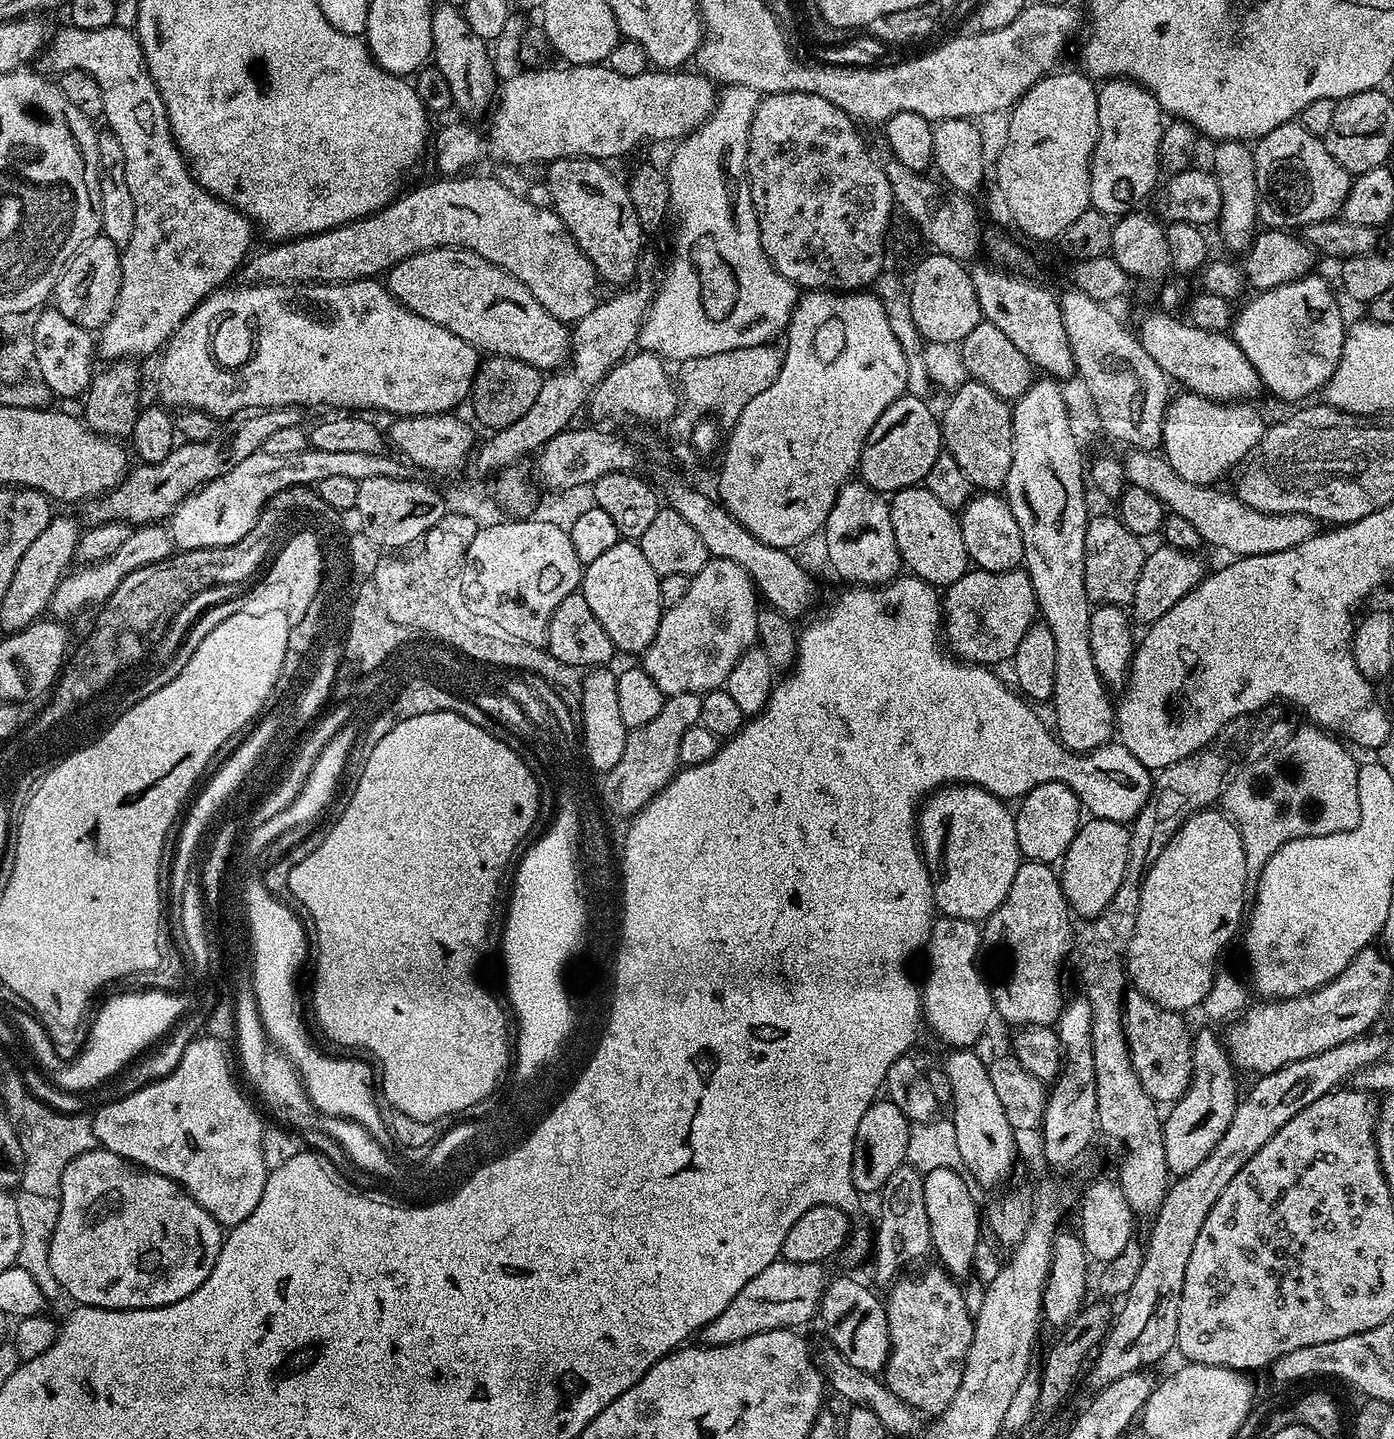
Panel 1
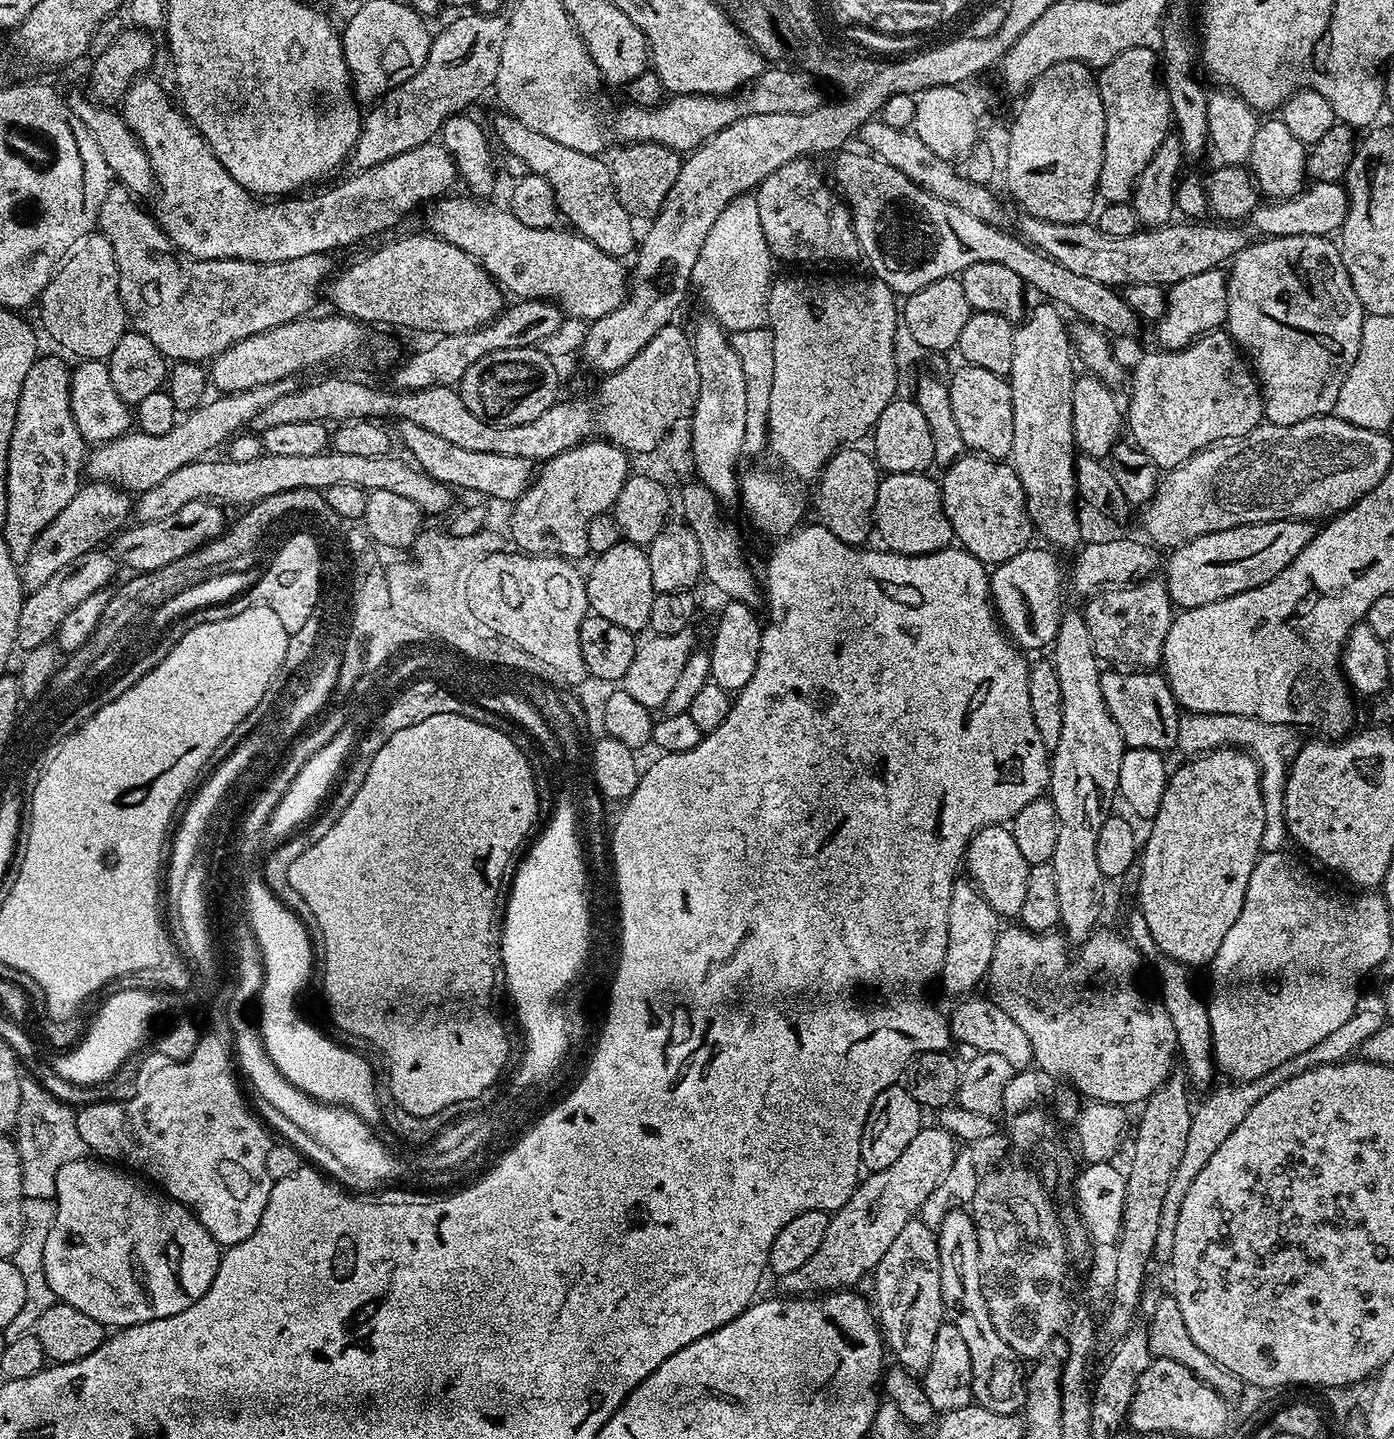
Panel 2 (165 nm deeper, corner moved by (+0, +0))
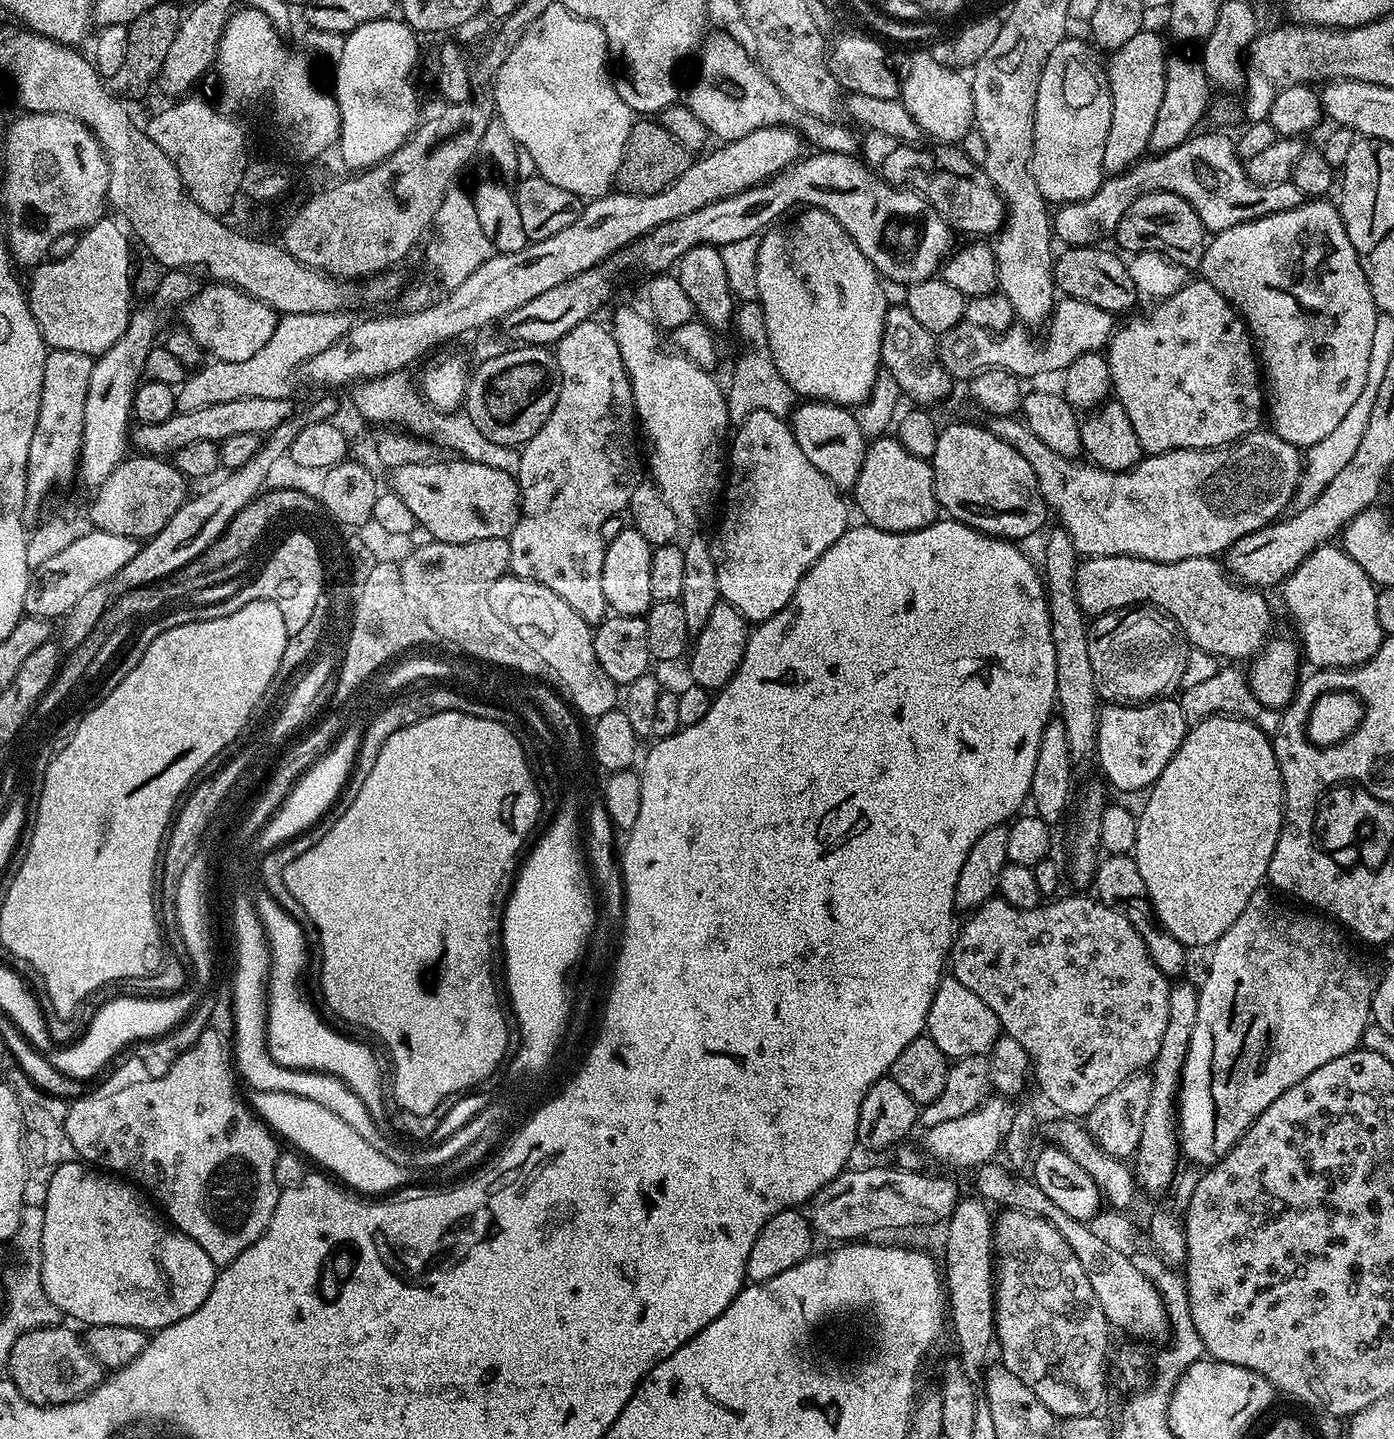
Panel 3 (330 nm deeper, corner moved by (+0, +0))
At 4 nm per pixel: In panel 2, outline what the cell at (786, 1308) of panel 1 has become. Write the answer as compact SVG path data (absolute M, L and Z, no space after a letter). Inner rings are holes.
M939 1126L921 1127L920 1132L902 1150L898 1162L886 1170L868 1172L857 1184L854 1194L837 1212L831 1213L822 1246L798 1270L779 1277L778 1283L788 1294L827 1294L851 1289L860 1279L875 1272L882 1254L890 1250L894 1238L902 1234L902 1226L914 1219L923 1202L943 1183L954 1166L958 1140Z

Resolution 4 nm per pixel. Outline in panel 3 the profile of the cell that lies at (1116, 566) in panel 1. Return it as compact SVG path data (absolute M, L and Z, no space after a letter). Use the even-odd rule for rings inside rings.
M1151 606L1119 608L1095 617L1088 628L1088 645L1096 691L1104 702L1147 702L1175 693L1188 668L1181 633Z

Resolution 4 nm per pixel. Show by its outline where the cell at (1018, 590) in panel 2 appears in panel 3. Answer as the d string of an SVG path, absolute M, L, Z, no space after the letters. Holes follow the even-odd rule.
M1090 556L1076 569L1076 601L1085 617L1095 618L1119 608L1151 606L1168 617L1191 647L1193 644L1212 656L1221 656L1224 662L1247 661L1268 643L1268 631L1272 628L1272 608L1264 596L1267 595L1261 589L1237 583L1228 575L1223 563L1210 556L1186 558L1173 564L1133 556Z

